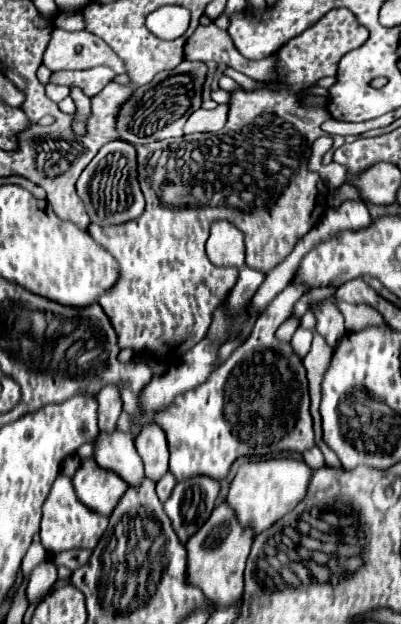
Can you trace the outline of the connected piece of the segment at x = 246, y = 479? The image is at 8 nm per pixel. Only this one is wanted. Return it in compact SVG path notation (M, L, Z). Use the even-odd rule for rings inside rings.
M272 458L262 462L244 462L234 480L230 482L230 492L226 496L228 506L234 510L242 528L250 528L254 534L264 532L272 522L288 514L306 494L310 478L310 468L302 460L294 458Z

